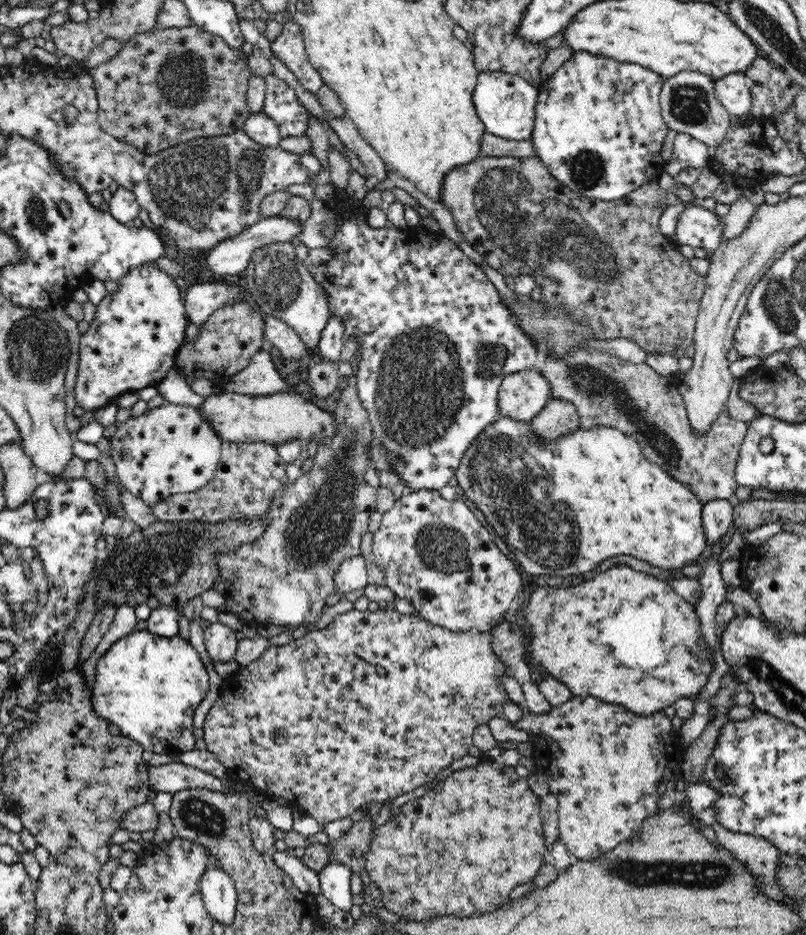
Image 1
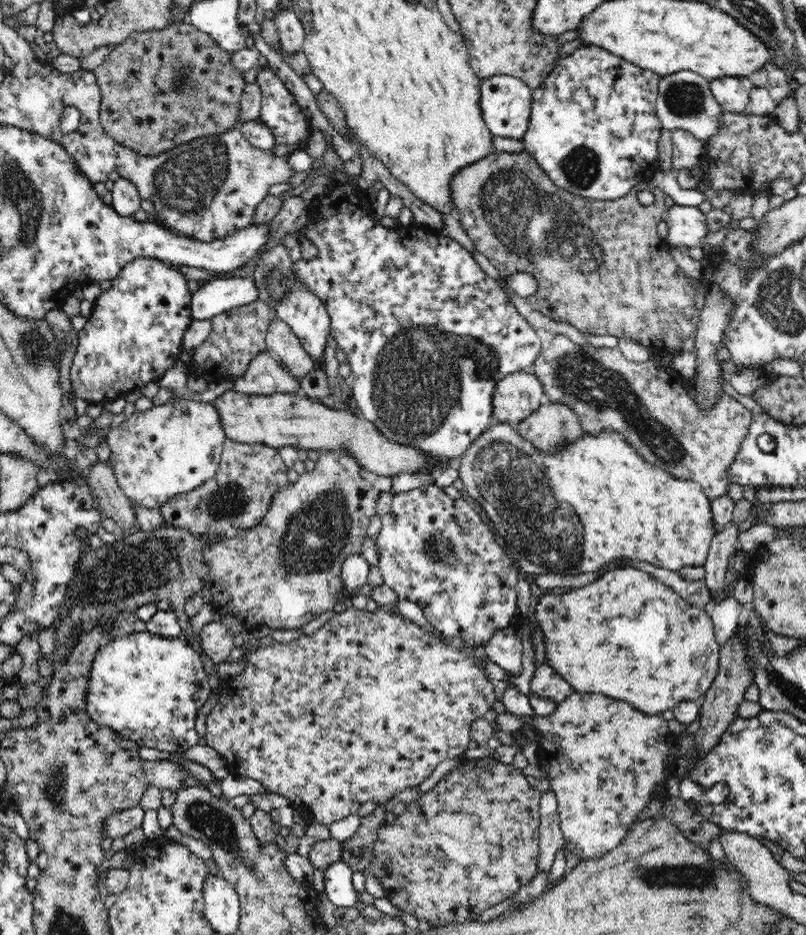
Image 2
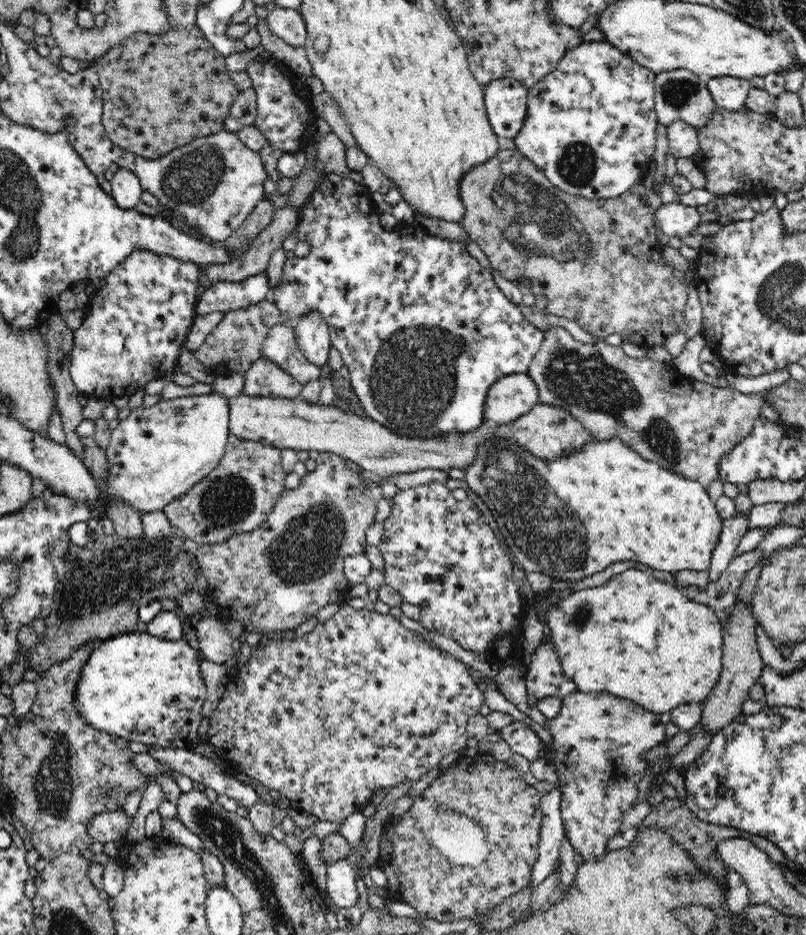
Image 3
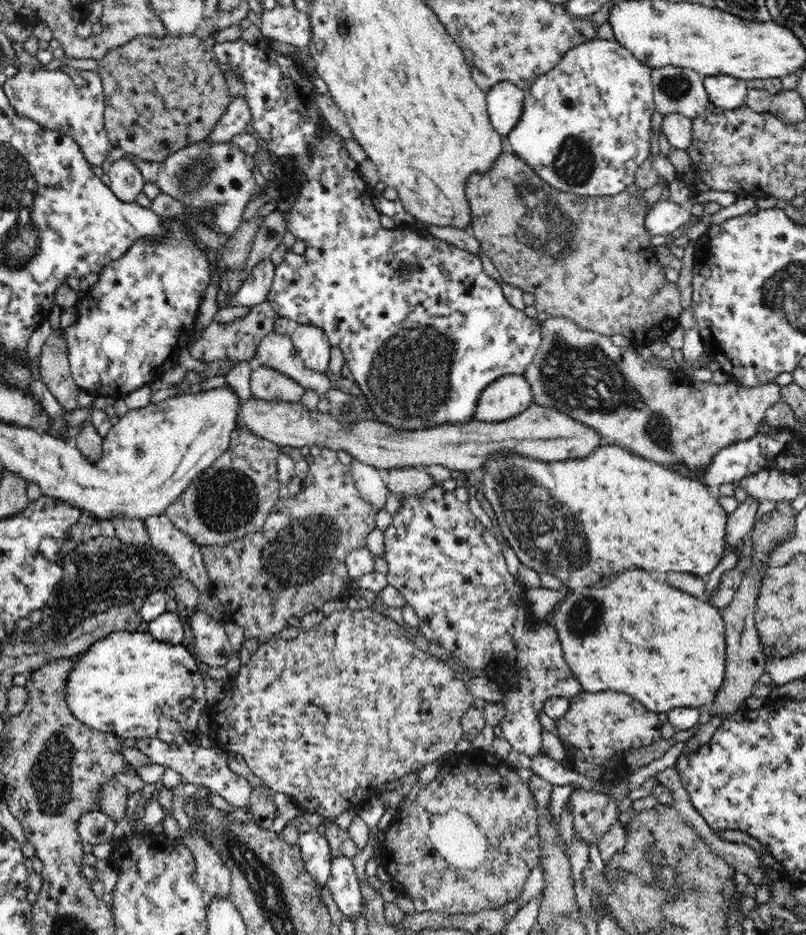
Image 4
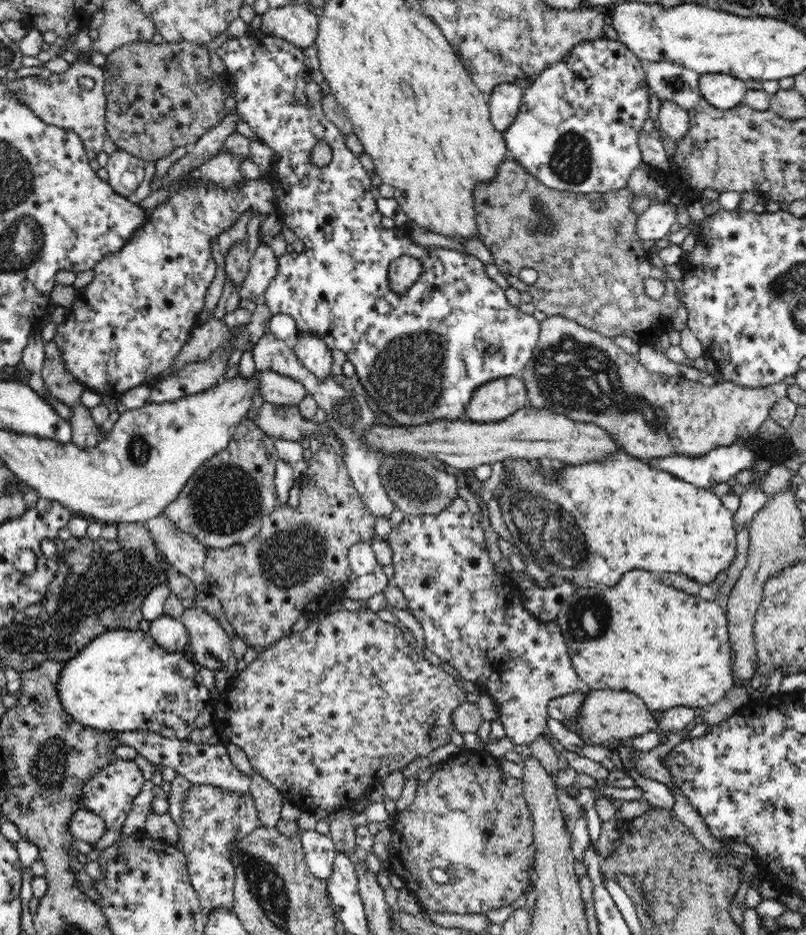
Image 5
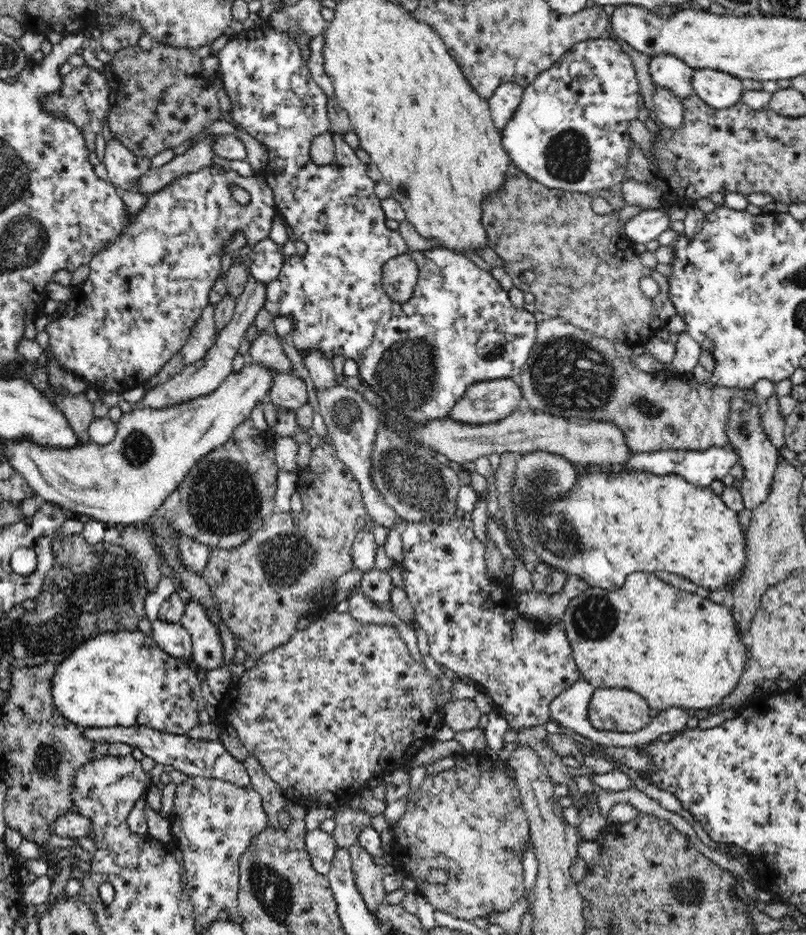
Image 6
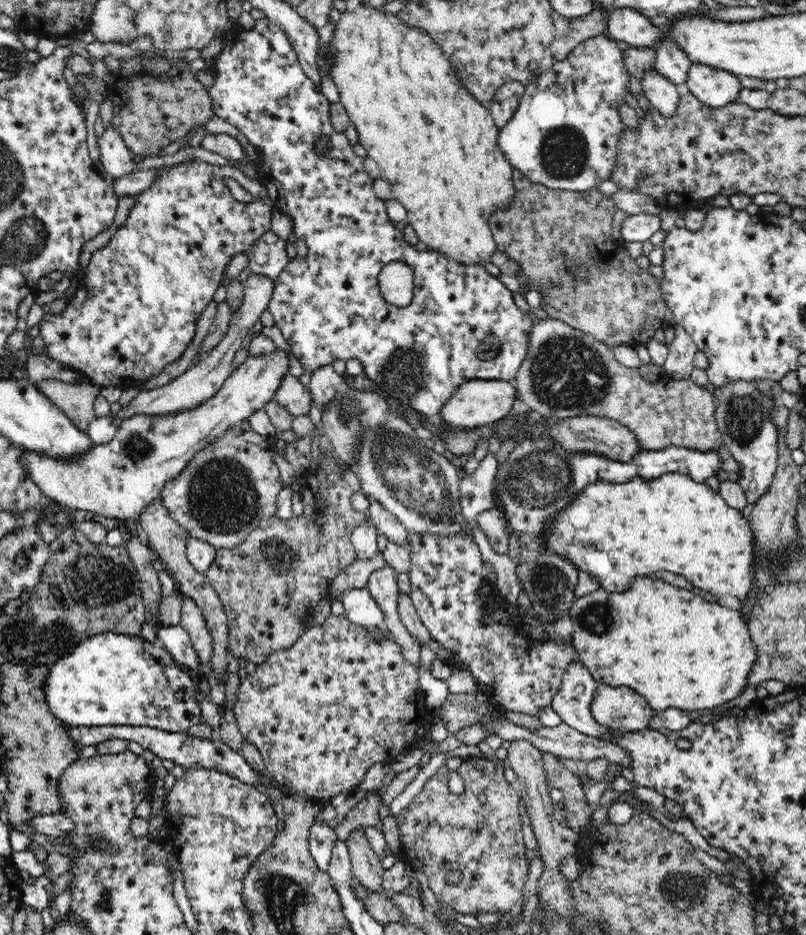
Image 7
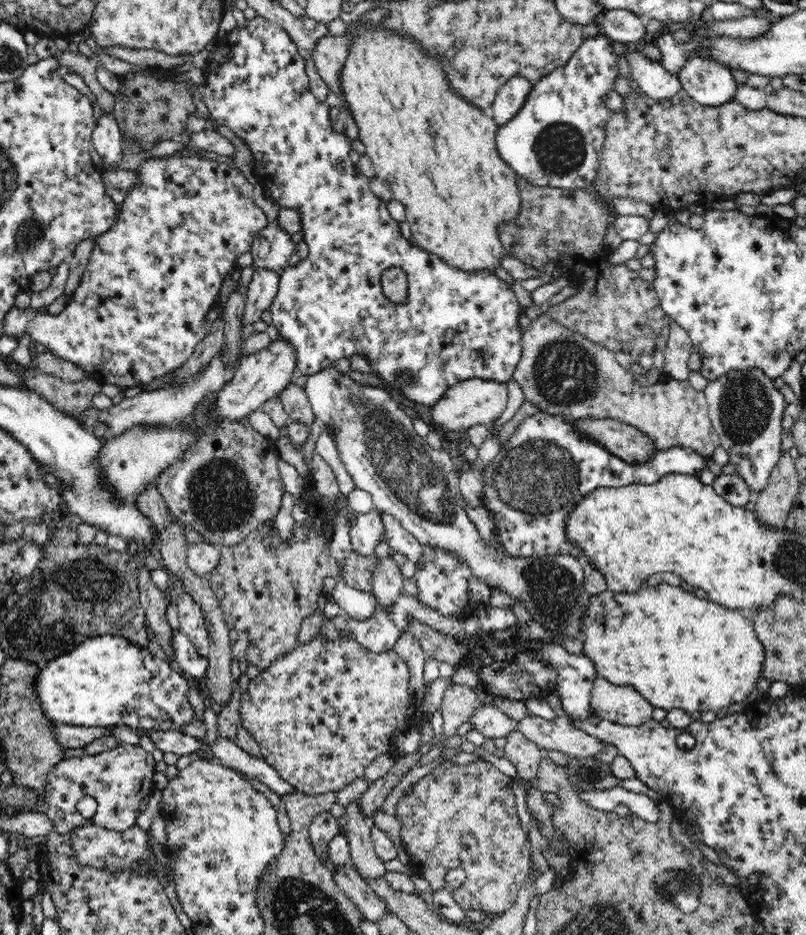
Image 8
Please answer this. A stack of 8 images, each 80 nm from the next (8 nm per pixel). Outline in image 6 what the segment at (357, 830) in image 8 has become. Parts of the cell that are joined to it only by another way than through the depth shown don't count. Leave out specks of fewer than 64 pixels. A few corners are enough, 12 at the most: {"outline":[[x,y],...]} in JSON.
{"outline":[[359,844],[348,850],[357,889],[370,912],[387,904],[382,866]]}

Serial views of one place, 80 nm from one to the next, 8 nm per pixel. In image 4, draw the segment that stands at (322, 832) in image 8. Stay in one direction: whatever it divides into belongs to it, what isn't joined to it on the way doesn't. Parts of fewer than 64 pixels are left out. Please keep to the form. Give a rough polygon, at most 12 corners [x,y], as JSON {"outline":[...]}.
{"outline":[[304,828],[298,847],[323,887],[334,860],[327,838]]}

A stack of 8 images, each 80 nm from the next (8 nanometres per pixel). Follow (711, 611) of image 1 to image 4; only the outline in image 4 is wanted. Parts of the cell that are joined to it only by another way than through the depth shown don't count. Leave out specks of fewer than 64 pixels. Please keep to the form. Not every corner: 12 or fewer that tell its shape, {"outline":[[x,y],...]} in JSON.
{"outline":[[748,497],[728,515],[726,554],[746,538],[760,501]]}

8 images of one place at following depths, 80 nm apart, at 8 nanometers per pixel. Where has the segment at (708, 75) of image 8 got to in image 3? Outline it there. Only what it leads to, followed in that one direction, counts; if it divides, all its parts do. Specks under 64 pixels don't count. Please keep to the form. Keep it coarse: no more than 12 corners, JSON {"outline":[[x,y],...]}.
{"outline":[[724,76],[705,81],[717,107],[745,106],[748,79]]}

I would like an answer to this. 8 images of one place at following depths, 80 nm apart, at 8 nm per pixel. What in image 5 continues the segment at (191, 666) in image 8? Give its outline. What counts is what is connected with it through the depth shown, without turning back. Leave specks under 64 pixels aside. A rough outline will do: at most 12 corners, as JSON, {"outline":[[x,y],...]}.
{"outline":[[165,614],[150,634],[164,650],[184,652],[190,642],[180,618]]}

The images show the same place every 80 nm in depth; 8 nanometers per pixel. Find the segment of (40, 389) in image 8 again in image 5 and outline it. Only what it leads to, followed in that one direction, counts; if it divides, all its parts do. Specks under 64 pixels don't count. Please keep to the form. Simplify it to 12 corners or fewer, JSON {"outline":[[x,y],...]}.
{"outline":[[80,401],[68,406],[72,443],[92,450],[100,441],[91,409]]}

